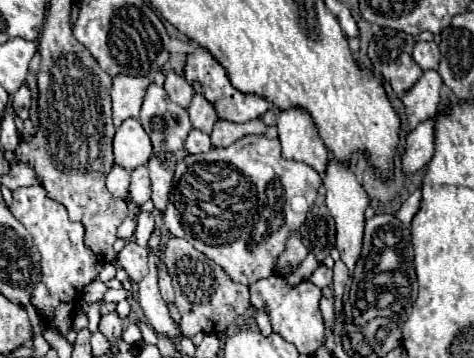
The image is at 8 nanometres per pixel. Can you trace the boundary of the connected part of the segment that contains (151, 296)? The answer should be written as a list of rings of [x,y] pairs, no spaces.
[[[156,228],[148,240],[148,274],[138,284],[138,302],[144,310],[144,316],[152,324],[152,328],[158,334],[164,334],[168,338],[176,338],[178,326],[172,322],[168,314],[168,306],[164,304],[160,290],[158,290],[158,264],[162,264],[160,252],[162,252],[162,232]]]

